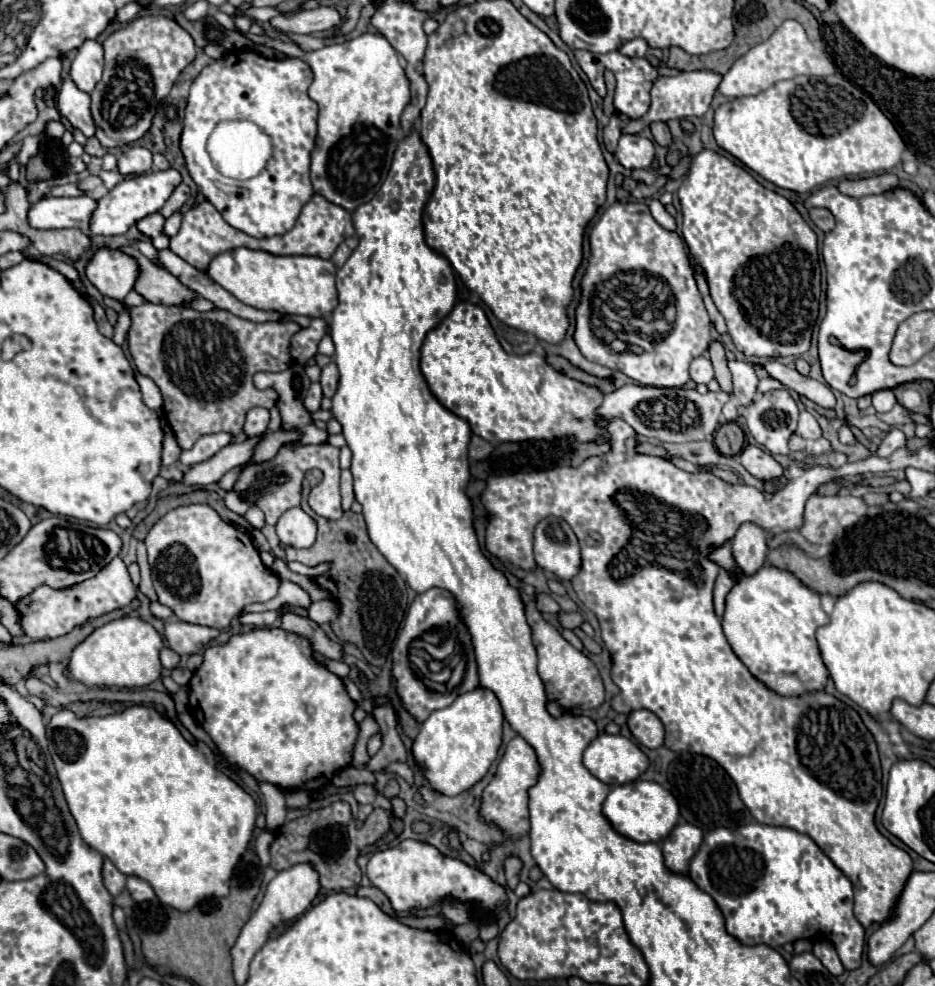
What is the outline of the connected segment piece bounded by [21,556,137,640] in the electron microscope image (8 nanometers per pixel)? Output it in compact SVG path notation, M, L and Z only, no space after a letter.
M117 556L113 558L95 578L85 580L83 584L77 584L73 588L65 588L65 590L53 590L49 586L41 586L37 588L29 598L29 606L23 610L21 614L21 624L25 634L31 640L47 640L47 638L57 638L63 636L67 632L71 632L75 626L85 624L89 618L97 618L101 614L113 612L117 608L125 608L131 604L131 600L135 598L137 590L131 584L127 566L123 564L123 560Z

